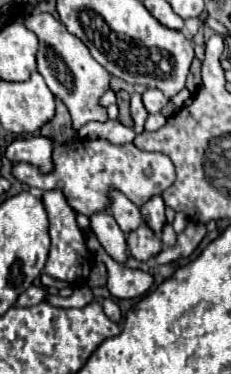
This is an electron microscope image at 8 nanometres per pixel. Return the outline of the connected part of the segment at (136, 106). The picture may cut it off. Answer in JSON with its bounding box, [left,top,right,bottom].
[131,94,147,134]

